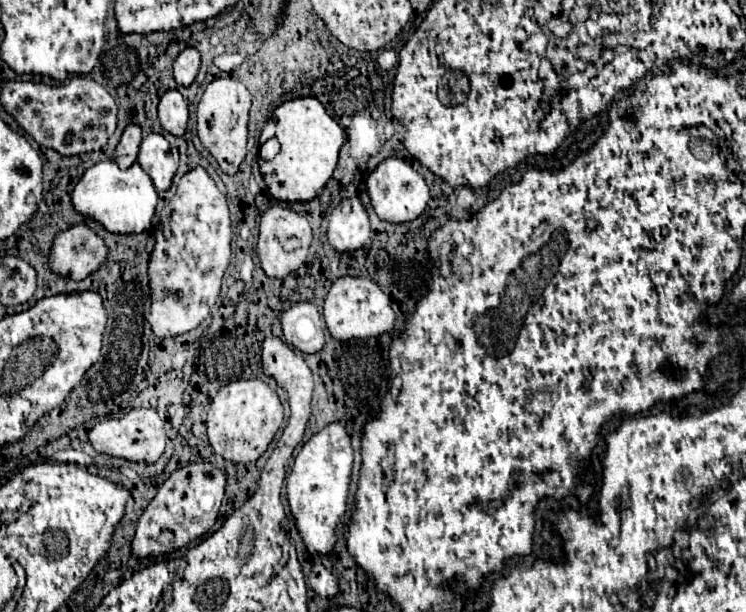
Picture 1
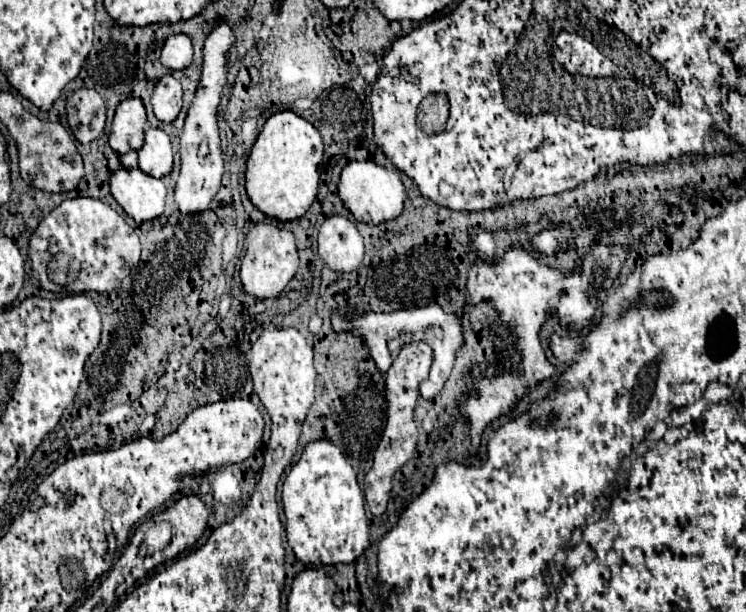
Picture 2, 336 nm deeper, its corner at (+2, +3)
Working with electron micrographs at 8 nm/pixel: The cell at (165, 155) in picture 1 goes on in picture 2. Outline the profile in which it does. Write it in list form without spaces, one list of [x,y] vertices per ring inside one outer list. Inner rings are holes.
[[[151,127],[145,133],[145,145],[139,149],[139,169],[149,175],[155,175],[157,179],[171,173],[173,147],[169,135],[163,129]]]

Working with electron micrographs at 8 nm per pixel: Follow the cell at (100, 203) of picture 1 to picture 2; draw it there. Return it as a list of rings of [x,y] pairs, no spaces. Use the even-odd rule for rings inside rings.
[[[119,169],[111,175],[111,195],[135,223],[143,223],[163,215],[167,187],[141,169]]]

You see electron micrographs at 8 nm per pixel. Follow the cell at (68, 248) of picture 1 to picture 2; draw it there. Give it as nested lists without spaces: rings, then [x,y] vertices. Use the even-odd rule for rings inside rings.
[[[91,197],[65,199],[35,229],[29,259],[35,279],[53,293],[111,293],[139,263],[141,243],[133,227],[107,203]]]

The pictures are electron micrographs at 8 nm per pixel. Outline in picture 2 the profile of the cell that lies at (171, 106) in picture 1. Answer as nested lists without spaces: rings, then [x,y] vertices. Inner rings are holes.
[[[163,75],[151,95],[155,117],[163,123],[171,123],[181,111],[181,97],[181,83],[173,75]]]

